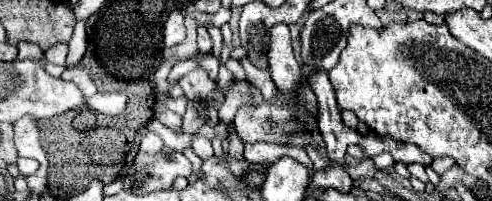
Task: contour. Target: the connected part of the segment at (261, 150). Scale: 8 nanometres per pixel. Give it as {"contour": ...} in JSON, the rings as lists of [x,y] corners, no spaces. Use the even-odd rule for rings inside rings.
{"contour":[[[247,143],[245,145],[245,159],[251,163],[275,161],[283,156],[290,156],[302,163],[308,169],[310,176],[315,173],[312,161],[304,148],[273,145],[273,143]]]}

